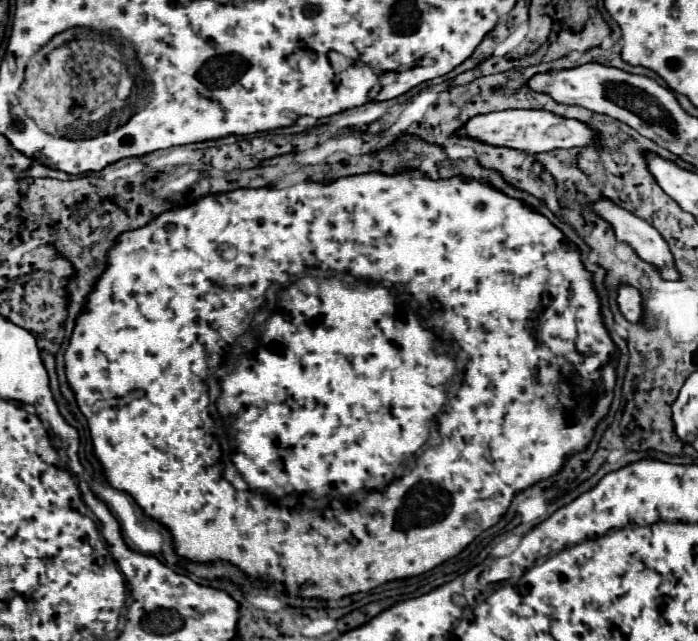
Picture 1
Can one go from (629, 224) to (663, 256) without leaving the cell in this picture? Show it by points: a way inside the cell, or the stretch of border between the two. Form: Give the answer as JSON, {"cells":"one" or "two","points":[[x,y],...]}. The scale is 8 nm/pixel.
{"cells":"one","points":[[658,239]]}

